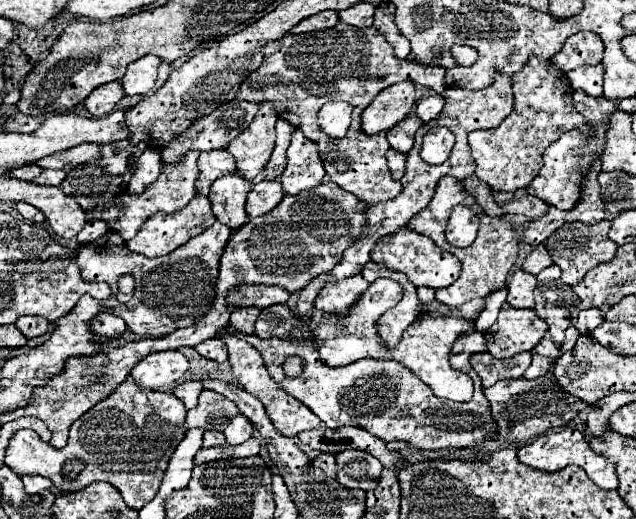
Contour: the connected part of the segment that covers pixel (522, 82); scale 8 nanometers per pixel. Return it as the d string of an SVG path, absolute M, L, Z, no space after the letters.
M530 58L526 66L512 74L514 112L496 128L476 130L468 136L472 156L476 160L476 176L490 184L496 192L514 192L526 188L542 168L544 150L556 142L566 130L580 128L588 132L588 120L580 116L572 106L572 88L560 70L550 60Z

